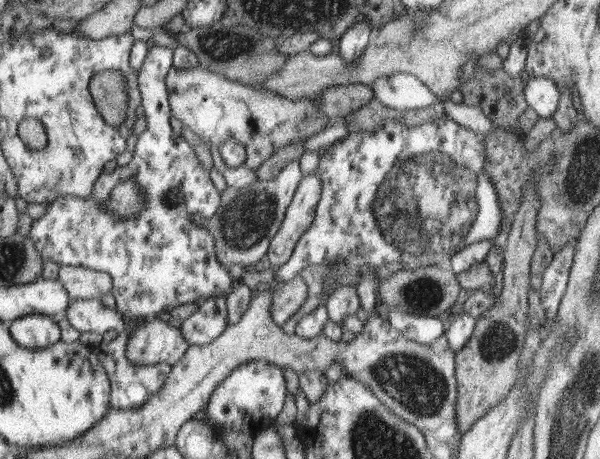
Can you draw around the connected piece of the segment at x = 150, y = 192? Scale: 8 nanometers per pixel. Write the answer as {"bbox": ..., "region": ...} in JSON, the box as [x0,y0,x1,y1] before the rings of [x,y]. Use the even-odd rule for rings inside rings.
{"bbox":[29,44,237,321],"region":[[[155,44],[140,70],[140,88],[147,127],[138,136],[131,161],[124,167],[117,166],[113,172],[105,171],[104,175],[98,176],[91,201],[81,201],[77,196],[65,196],[51,202],[45,214],[32,222],[29,232],[30,239],[39,249],[43,260],[109,273],[114,284],[111,294],[116,300],[116,309],[125,321],[145,320],[163,312],[169,313],[181,304],[197,302],[197,298],[225,296],[233,290],[237,282],[226,268],[221,268],[216,257],[214,238],[209,231],[205,226],[196,225],[191,218],[191,215],[199,214],[205,219],[215,216],[219,209],[219,192],[213,186],[209,172],[199,164],[189,142],[185,142],[181,136],[175,136],[169,124],[171,112],[167,102],[165,76],[168,76],[168,71],[172,68],[174,55],[174,46]],[[130,178],[135,178],[136,184],[142,188],[145,206],[141,216],[118,219],[115,214],[107,214],[102,204],[109,199],[112,190],[121,188],[121,182]]]}

